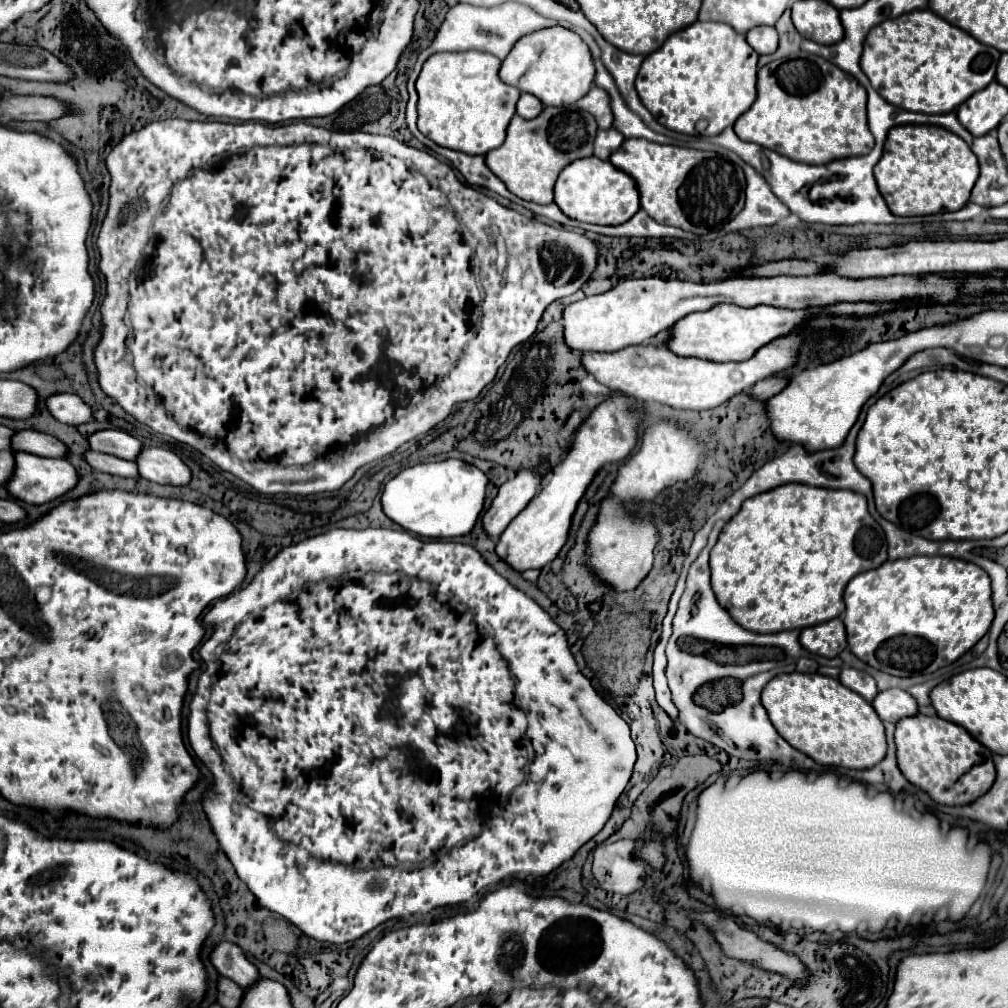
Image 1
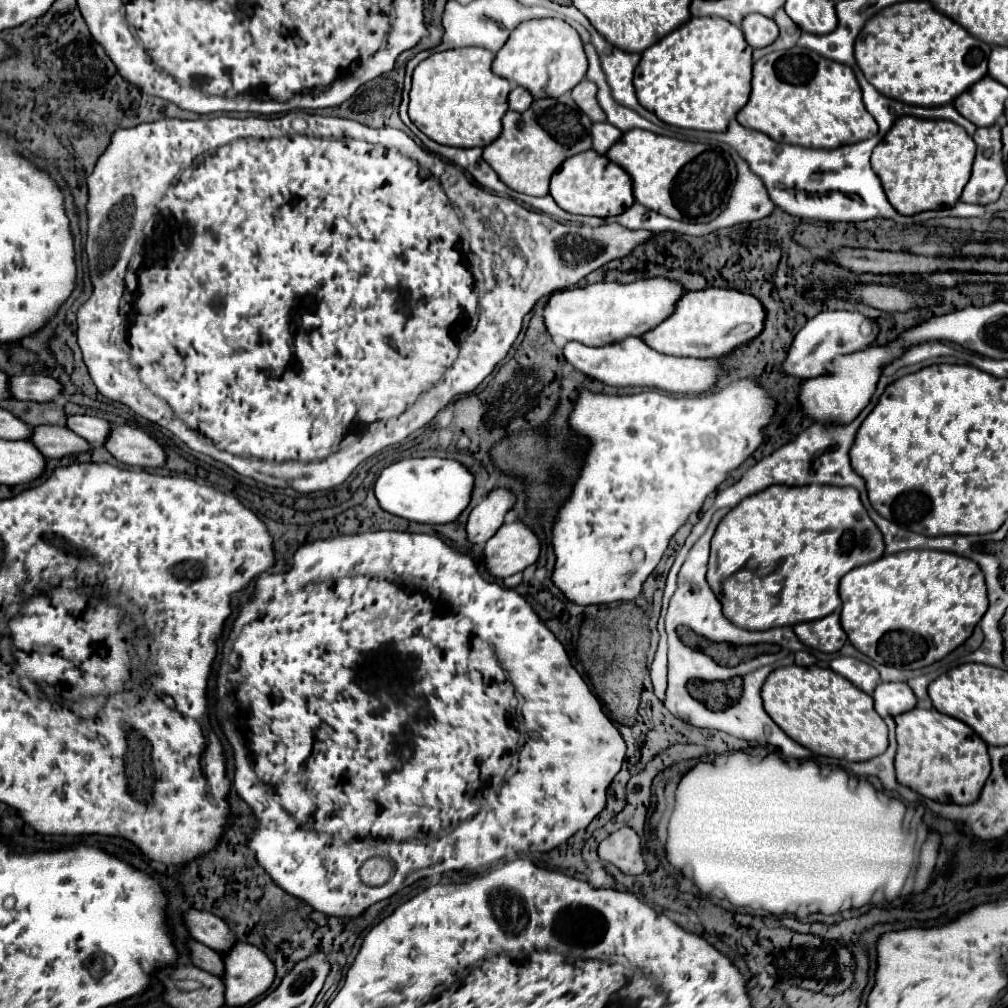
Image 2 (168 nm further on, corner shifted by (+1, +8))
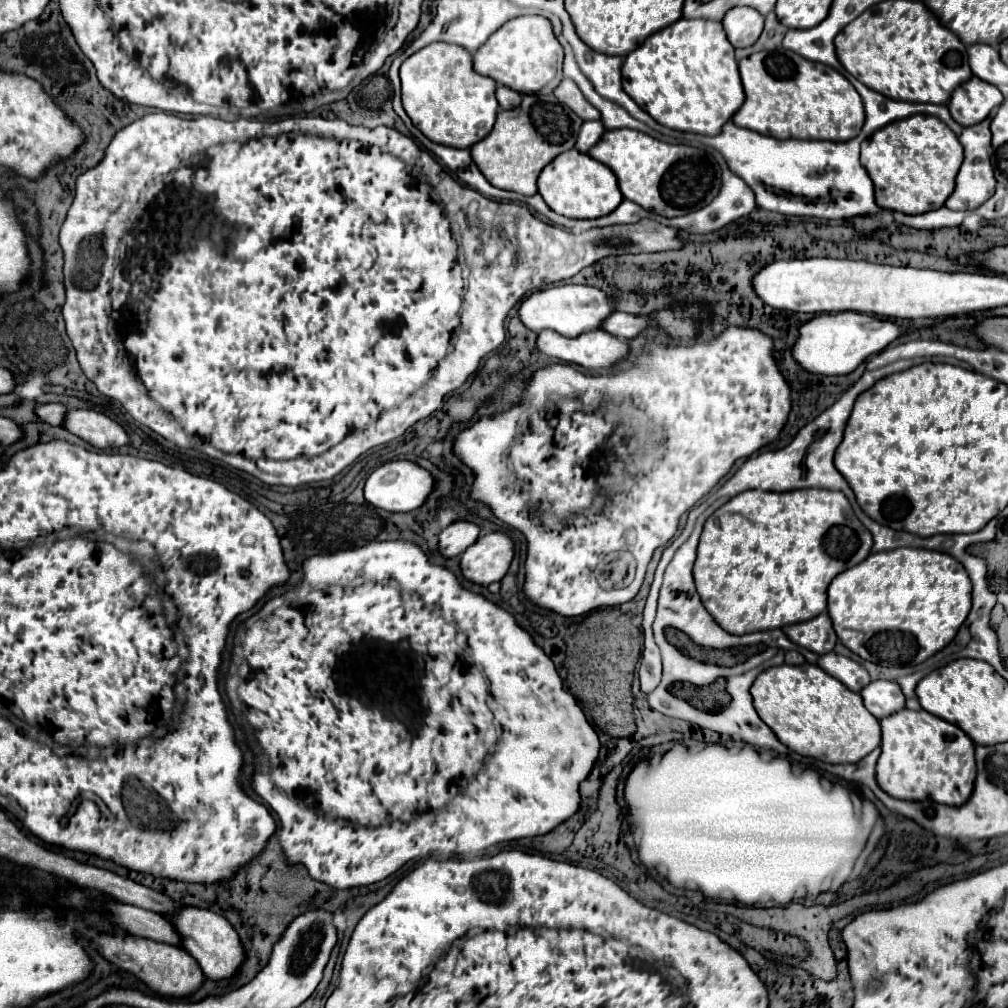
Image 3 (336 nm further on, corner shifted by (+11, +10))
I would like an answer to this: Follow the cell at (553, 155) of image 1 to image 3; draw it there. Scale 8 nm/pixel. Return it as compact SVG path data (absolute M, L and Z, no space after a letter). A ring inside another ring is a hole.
M554 94L550 96L524 96L522 104L514 110L500 110L492 132L470 148L476 166L486 180L502 190L512 190L524 196L536 194L536 178L542 168L554 160L554 156L574 148L582 120L566 106L562 106Z

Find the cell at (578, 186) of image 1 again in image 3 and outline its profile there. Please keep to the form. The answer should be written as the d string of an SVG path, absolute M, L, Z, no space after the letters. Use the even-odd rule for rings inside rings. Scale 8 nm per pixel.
M576 148L564 152L562 156L556 156L542 170L538 178L538 192L556 214L562 214L566 218L580 218L580 220L606 216L612 210L616 210L618 204L624 200L614 172L610 172L608 166L590 158L588 154L578 152Z

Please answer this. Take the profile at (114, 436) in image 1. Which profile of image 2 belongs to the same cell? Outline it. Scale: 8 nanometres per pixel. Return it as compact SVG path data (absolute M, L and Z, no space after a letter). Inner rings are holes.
M68 416L68 428L94 446L104 446L108 440L108 432L112 430L106 420L94 416Z

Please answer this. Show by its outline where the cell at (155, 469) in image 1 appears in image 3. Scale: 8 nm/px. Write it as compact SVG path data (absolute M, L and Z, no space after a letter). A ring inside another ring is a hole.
M70 408L66 410L66 420L62 426L96 448L128 444L128 434L122 430L122 426L96 410Z

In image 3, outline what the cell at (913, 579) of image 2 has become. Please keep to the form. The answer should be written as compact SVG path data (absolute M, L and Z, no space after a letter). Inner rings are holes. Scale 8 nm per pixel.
M896 548L874 552L864 562L838 574L828 586L828 616L842 644L862 660L880 664L922 664L940 652L966 620L972 604L972 584L964 566L950 554L924 548Z

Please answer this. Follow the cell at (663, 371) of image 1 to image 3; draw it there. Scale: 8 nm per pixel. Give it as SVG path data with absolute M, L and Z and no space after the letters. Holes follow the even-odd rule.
M542 330L538 332L536 346L546 356L584 366L588 370L608 368L612 362L622 360L628 354L628 346L624 342L602 330L592 330L578 338L566 338L558 332Z

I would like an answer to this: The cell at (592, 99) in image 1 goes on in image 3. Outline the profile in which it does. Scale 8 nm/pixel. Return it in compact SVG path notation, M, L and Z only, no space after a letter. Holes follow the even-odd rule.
M564 78L564 80L558 84L558 88L554 90L554 94L556 94L556 98L558 98L564 106L568 106L568 108L570 108L574 114L578 114L582 120L600 120L600 112L582 96L580 88L578 88L572 80Z

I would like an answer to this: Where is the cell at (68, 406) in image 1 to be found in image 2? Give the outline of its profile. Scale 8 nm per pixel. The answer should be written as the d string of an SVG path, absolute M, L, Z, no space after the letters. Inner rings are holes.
M12 376L10 392L16 400L32 400L32 402L52 402L56 396L64 392L62 384L50 376Z

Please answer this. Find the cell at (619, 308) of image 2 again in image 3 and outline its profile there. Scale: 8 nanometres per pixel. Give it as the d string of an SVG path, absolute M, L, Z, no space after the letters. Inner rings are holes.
M564 284L564 286L552 286L544 290L532 292L526 300L522 300L518 308L518 316L522 324L534 332L540 330L556 330L564 336L578 336L588 330L598 330L602 320L614 312L612 300L606 298L606 294L598 288L590 286L576 286L576 284Z

